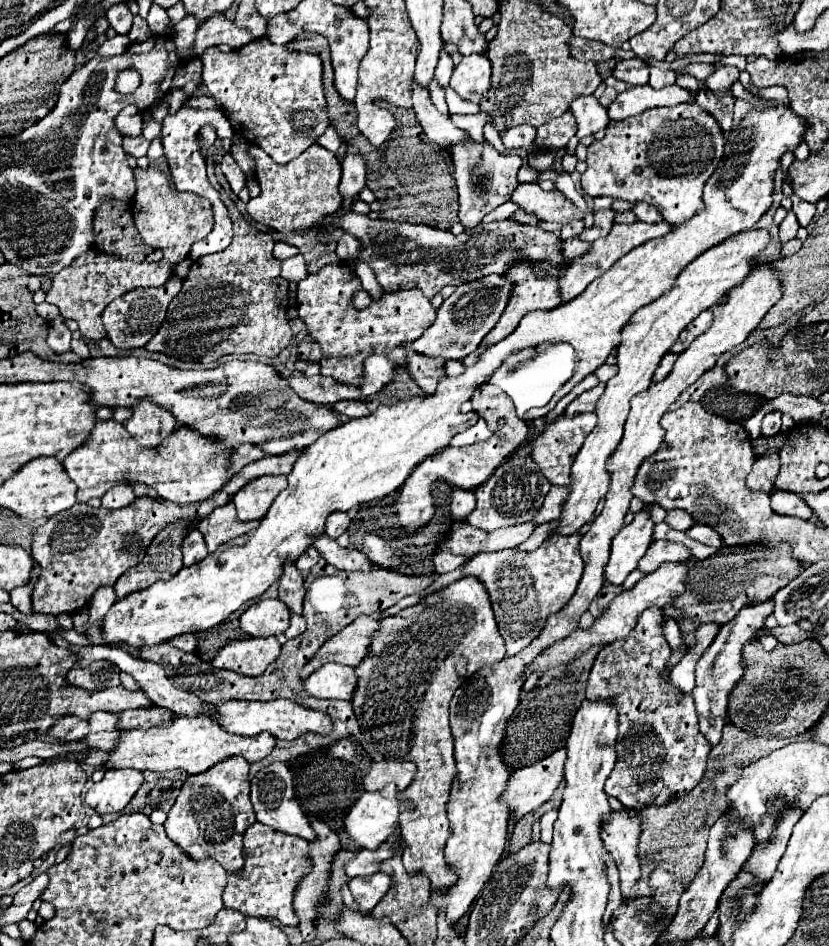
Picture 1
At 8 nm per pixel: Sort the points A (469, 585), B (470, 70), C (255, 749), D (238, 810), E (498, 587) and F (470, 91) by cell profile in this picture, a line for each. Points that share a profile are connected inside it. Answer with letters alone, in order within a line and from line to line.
A
B F
C
D
E

